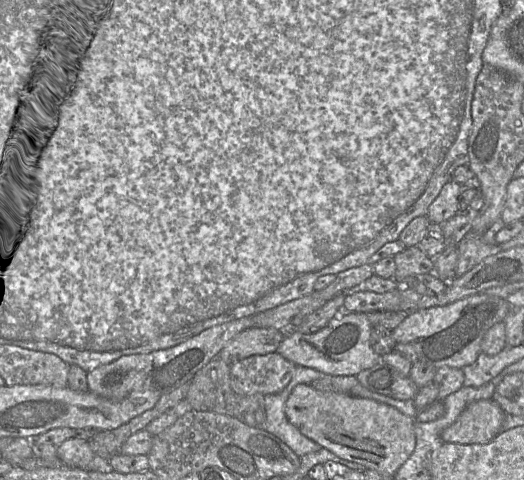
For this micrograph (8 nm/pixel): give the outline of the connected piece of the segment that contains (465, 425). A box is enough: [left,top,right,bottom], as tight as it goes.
[441,399,506,444]

